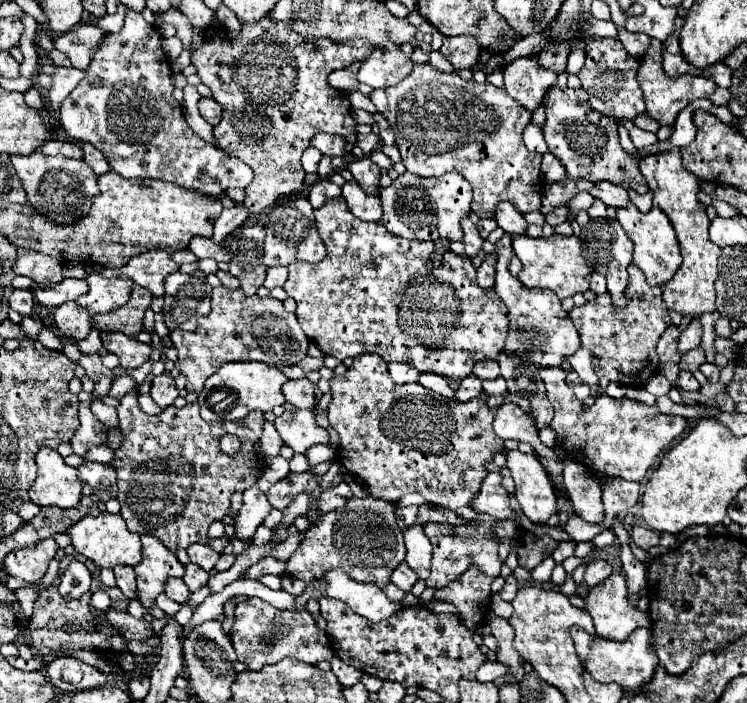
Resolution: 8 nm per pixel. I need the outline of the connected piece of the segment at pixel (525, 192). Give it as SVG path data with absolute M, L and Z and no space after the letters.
M427 63L415 65L399 85L375 89L369 97L377 111L387 117L409 173L421 177L439 177L447 171L461 173L473 185L471 209L479 217L493 217L501 201L511 201L521 213L541 209L543 155L525 147L523 129L531 115L505 95L505 89L465 81L459 73L441 73Z

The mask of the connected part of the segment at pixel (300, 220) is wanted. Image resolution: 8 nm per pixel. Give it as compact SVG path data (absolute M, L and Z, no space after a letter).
M297 197L289 199L283 203L273 205L273 211L267 215L267 225L265 225L265 241L263 241L263 263L267 267L275 265L289 265L295 261L309 261L317 263L325 257L325 243L321 243L321 237L317 235L315 227L315 215L313 207L307 197Z

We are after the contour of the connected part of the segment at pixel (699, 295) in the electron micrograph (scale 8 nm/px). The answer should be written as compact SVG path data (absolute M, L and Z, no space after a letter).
M679 149L641 157L639 171L647 179L651 191L655 193L653 205L659 207L671 219L681 245L683 263L673 275L673 279L663 285L663 301L667 309L673 309L681 315L691 315L691 317L699 317L705 311L715 311L713 283L717 279L717 259L719 259L721 247L711 243L707 235L709 217L705 213L703 203L699 203L699 191L701 191L699 179L693 173L685 171L685 167L681 165Z

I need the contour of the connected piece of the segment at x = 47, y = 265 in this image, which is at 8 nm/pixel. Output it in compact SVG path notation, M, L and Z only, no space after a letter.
M21 249L19 257L13 265L13 271L17 275L27 275L35 283L59 283L63 279L61 275L61 263L57 259L49 259L49 255L41 255L39 251L27 251Z

